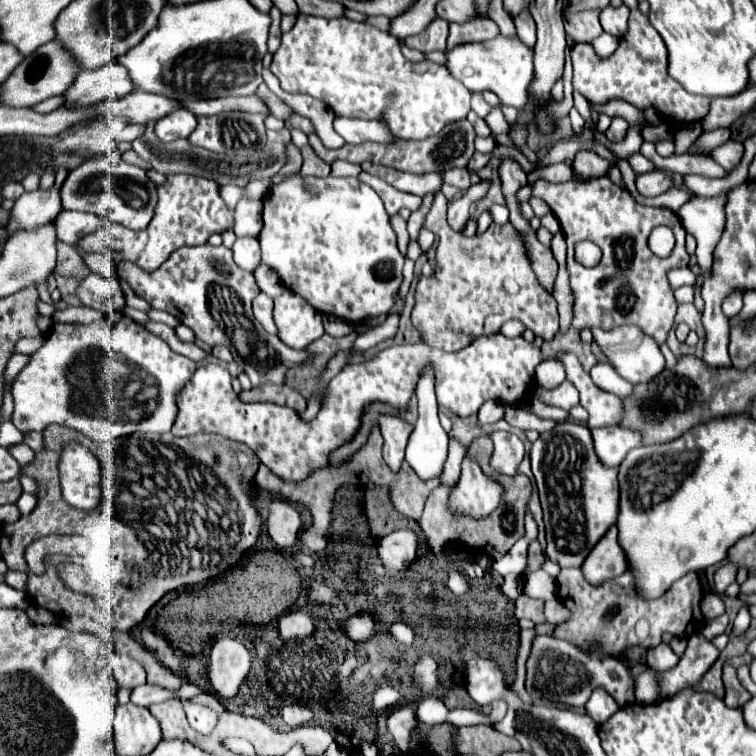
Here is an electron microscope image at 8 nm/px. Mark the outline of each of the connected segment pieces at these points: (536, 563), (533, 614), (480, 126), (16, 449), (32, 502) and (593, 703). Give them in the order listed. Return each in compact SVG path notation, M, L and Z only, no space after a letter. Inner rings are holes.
M534 542L532 546L530 546L530 550L528 550L528 566L526 566L526 572L532 572L532 570L538 570L540 566L542 566L542 562L544 562L544 554L542 554L542 548L540 548L540 544L538 542Z
M522 593L515 601L515 618L528 618L532 622L544 622L544 603L537 602Z
M468 112L466 118L472 122L472 126L474 126L474 130L476 130L478 136L490 136L490 128L486 126L486 122L480 116L476 116L474 112Z
M16 444L16 446L10 446L8 452L20 462L20 464L28 464L32 458L34 458L34 452L26 446L26 444Z
M22 494L22 496L18 498L16 506L18 506L18 510L20 510L22 516L28 516L28 514L34 510L34 506L36 506L36 498L34 498L32 494Z
M594 688L590 700L586 702L586 714L596 724L604 724L616 710L620 710L620 706L616 704L616 700L612 700L612 696L608 696L606 690L604 688Z

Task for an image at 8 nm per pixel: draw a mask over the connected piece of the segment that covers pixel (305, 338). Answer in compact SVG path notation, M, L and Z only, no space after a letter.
M290 290L274 300L274 320L278 338L294 350L306 348L324 334L322 314Z

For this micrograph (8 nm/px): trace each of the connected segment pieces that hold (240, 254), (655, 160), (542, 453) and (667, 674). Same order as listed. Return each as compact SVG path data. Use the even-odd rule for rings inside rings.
M238 238L232 252L234 252L234 262L242 270L254 272L260 266L260 244L256 238Z
M644 142L640 148L640 154L646 156L656 168L666 168L678 174L706 174L706 176L724 176L726 170L718 168L714 160L708 160L706 156L692 156L692 154L674 154L668 158L658 156L656 146L652 142Z
M572 418L542 432L530 450L532 472L538 484L546 524L546 558L560 568L580 566L594 544L618 516L616 468L604 468L594 454L590 430ZM590 544L590 550L588 550Z
M700 632L692 634L688 638L688 648L684 652L684 656L680 658L680 662L664 672L656 672L650 668L650 672L654 672L658 676L658 688L660 688L660 696L662 698L670 698L678 692L682 692L684 688L690 688L694 684L698 684L702 680L702 676L710 670L710 666L716 662L718 658L718 650L712 642L708 642Z

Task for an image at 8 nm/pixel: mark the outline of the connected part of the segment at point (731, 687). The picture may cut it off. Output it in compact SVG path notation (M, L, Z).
M724 664L722 680L724 680L724 688L726 688L726 696L724 696L726 706L740 708L740 706L744 706L744 704L752 698L752 696L748 694L748 690L740 684L740 680L738 680L738 676L736 676L736 668L732 668L730 664Z

